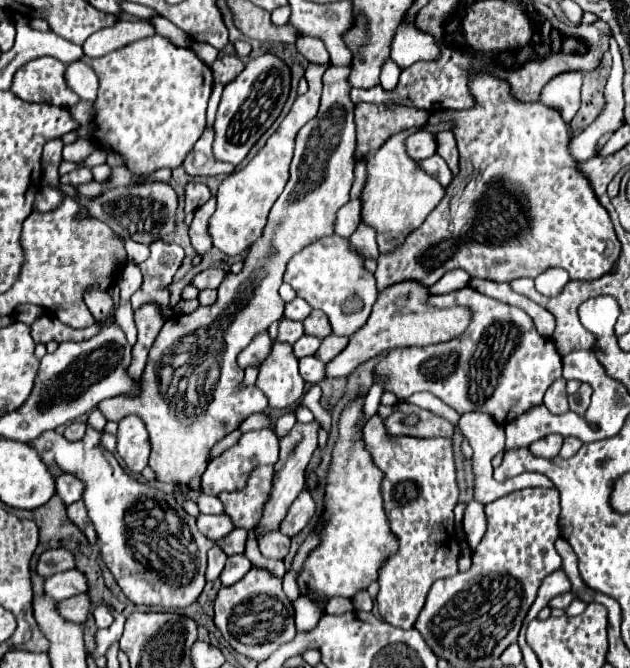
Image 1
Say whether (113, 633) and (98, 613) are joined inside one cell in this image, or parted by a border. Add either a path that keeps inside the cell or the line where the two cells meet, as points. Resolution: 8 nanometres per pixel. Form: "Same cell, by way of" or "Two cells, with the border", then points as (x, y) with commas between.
Two cells, with the border (98, 629), (109, 628), (109, 626), (111, 626), (111, 624), (113, 623), (113, 615), (109, 612), (109, 609), (106, 607), (106, 605)

